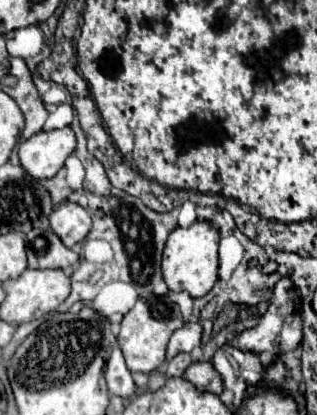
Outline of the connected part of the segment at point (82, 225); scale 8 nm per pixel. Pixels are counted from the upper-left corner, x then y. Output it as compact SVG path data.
M64 200L50 216L50 226L52 230L60 236L60 240L72 248L74 244L82 242L86 234L92 228L92 220L86 208L80 204L74 204L70 200Z

